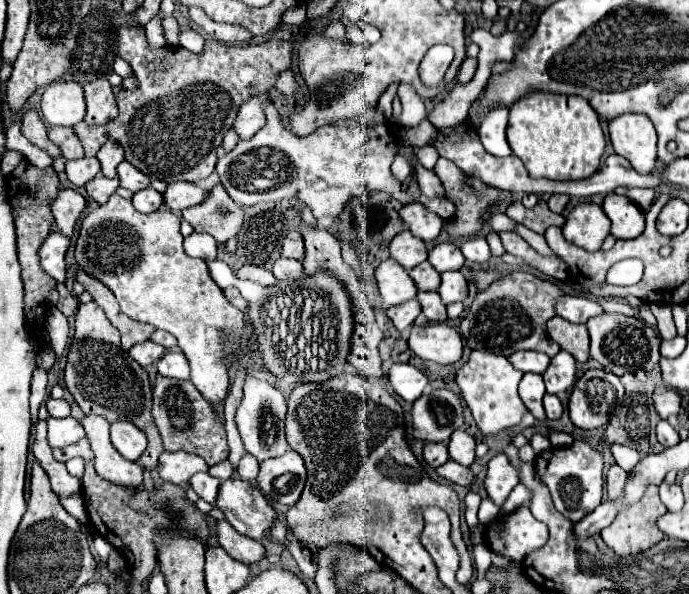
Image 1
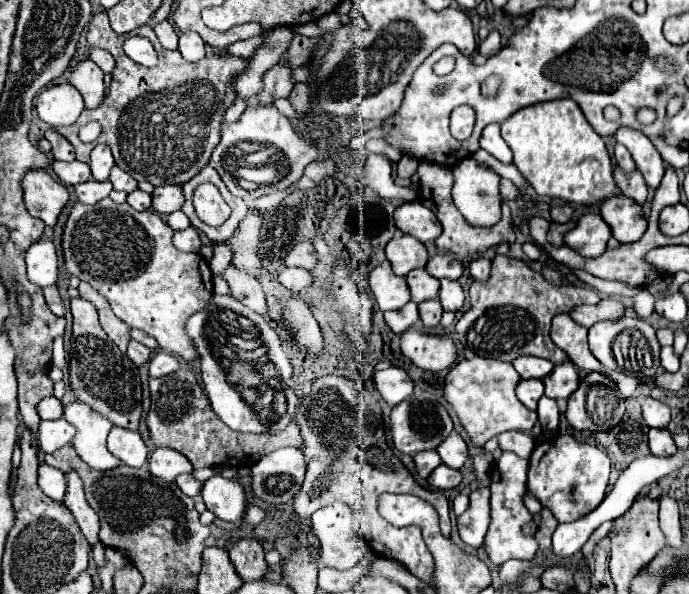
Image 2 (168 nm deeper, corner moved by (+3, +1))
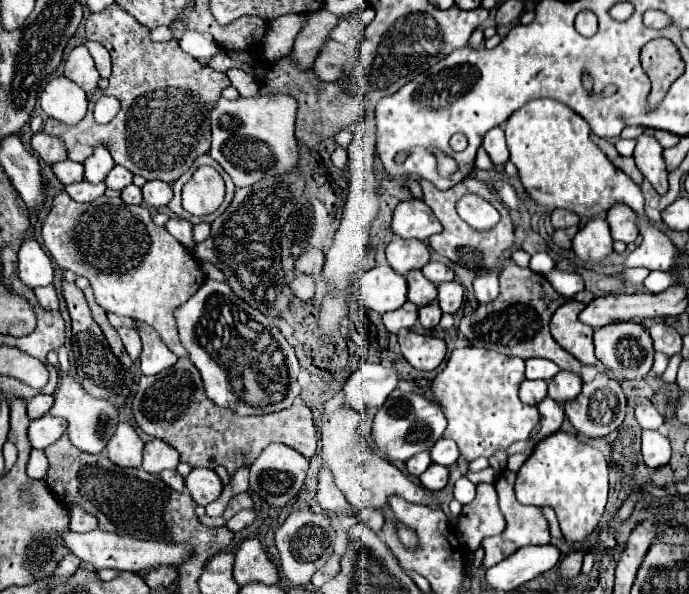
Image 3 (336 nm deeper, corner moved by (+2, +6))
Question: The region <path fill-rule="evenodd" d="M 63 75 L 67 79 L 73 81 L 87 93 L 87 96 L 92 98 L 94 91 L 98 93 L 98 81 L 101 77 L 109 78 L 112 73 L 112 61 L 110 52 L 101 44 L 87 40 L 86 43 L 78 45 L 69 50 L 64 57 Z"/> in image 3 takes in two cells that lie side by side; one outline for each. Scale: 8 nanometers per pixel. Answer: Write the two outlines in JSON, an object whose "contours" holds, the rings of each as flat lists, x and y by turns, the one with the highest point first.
{"contours":[[[87,40,83,43,88,48,88,52,92,55,92,58,96,64,96,70,101,77,109,78,112,73,112,61,110,52,105,49,101,44]],[[81,44,69,50,64,57,63,65,63,75,81,87,88,97,94,97,94,91,98,93,101,75,98,74,95,61,87,47]]]}

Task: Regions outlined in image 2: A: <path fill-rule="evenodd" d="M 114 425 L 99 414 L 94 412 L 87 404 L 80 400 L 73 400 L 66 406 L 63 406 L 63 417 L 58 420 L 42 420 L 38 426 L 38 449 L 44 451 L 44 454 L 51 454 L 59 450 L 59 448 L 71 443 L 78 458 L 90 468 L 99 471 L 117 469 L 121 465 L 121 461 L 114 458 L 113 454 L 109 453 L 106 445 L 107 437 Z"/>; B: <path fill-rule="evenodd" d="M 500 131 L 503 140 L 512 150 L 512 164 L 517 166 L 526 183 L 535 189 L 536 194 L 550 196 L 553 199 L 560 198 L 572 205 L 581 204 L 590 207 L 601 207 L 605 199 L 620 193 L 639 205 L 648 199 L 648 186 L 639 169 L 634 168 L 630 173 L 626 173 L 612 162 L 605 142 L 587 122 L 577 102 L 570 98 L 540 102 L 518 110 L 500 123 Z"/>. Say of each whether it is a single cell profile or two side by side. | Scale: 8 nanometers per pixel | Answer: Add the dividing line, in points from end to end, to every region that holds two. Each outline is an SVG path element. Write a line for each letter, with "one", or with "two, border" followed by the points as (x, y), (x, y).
A: two, border (62, 418), (68, 421), (75, 430), (70, 440), (71, 442)
B: two, border (614, 164), (612, 168), (613, 178), (620, 192)

